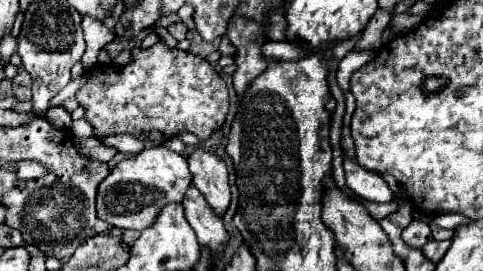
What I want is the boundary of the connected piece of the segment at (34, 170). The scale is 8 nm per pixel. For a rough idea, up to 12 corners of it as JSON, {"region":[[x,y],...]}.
{"region":[[20,161],[16,173],[22,179],[42,177],[46,169],[34,161]]}

